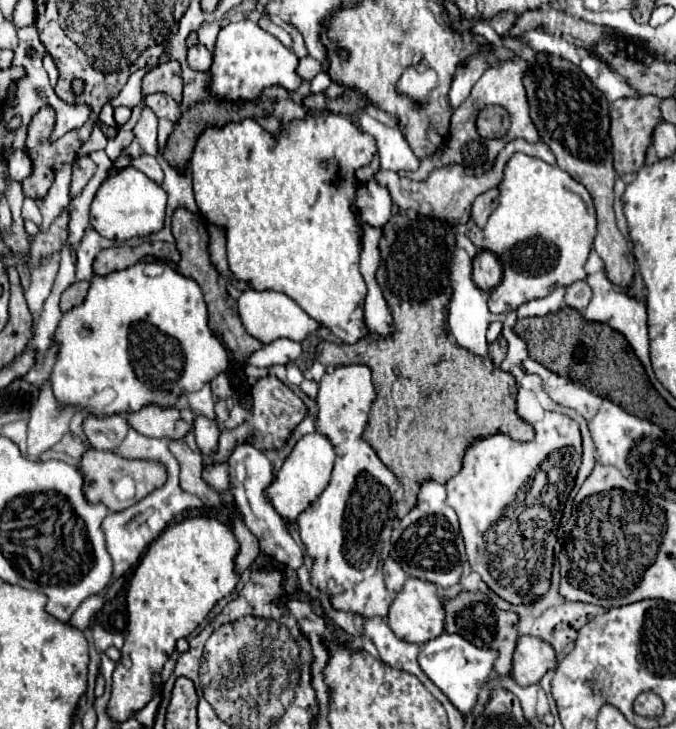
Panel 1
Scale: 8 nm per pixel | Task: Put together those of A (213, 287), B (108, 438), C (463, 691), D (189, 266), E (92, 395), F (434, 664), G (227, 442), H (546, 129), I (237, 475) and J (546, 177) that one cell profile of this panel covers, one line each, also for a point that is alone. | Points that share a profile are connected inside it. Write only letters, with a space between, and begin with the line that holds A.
A D
B
C F
E
G
H
I
J

